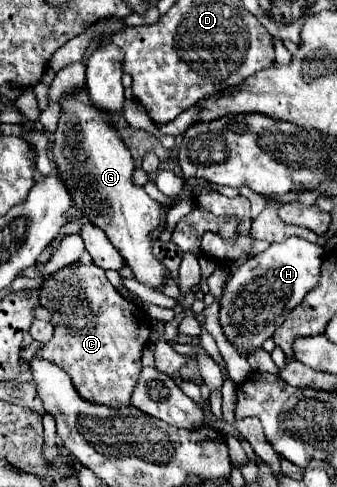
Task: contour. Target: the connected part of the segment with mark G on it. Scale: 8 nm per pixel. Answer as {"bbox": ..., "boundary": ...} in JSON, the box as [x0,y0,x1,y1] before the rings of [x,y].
{"bbox":[53,89,171,291],"boundary":[[[85,89],[63,97],[61,107],[63,115],[55,131],[53,159],[63,179],[67,179],[67,187],[79,209],[77,215],[89,215],[91,223],[101,227],[111,243],[115,243],[127,265],[133,269],[135,279],[159,291],[165,267],[151,253],[149,233],[159,227],[171,207],[151,199],[143,187],[131,183],[131,173],[135,169],[133,157],[121,143],[117,131],[109,125],[107,117],[101,115],[99,109],[87,105]]]}

